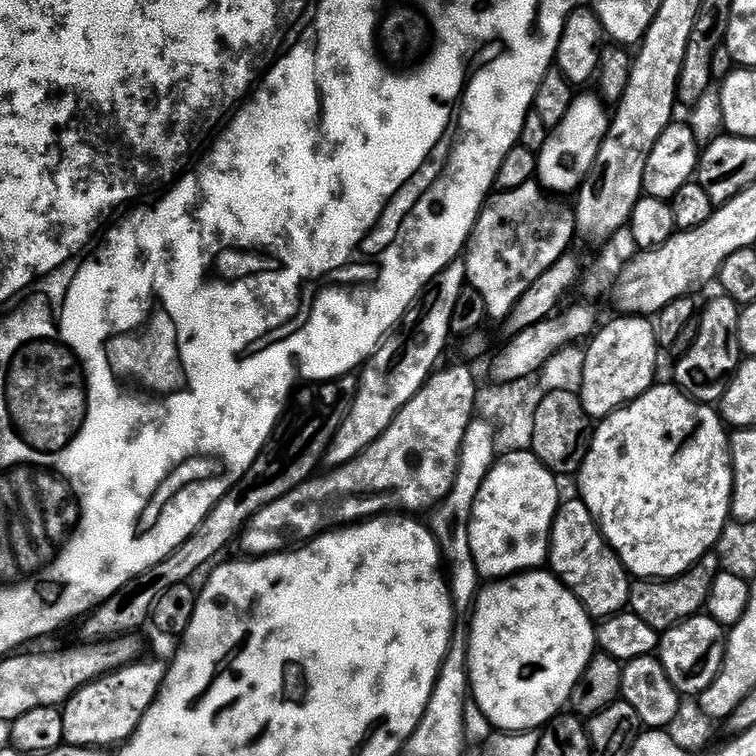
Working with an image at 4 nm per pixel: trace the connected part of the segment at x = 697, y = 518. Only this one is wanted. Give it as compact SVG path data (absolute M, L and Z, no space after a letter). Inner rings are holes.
M657 383L648 389L647 392L630 404L624 405L617 412L603 417L600 424L595 425L594 431L590 436L590 443L584 452L584 460L580 463L578 473L579 499L583 500L584 505L590 510L590 514L600 527L600 532L604 535L609 546L616 552L624 567L636 578L655 578L657 580L673 580L675 576L688 572L697 564L703 556L709 555L717 547L720 535L724 528L730 523L732 515L732 449L730 447L730 432L722 419L721 413L716 412L715 407L707 403L692 399L686 392L671 383Z

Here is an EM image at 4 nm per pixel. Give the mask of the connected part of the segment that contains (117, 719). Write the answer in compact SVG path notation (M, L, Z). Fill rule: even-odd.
M145 659L143 662L137 662L135 664L130 664L126 668L120 668L116 672L109 672L107 676L103 676L100 680L95 680L93 684L86 684L83 688L80 688L76 693L74 693L68 701L63 705L62 711L64 717L62 718L62 730L64 731L64 744L74 747L74 748L102 748L105 750L111 749L111 744L116 744L115 746L123 745L126 741L131 738L131 736L136 733L136 727L142 722L142 718L146 714L146 710L152 703L156 700L156 696L160 692L160 688L164 684L164 673L166 671L165 661L160 660L148 660Z

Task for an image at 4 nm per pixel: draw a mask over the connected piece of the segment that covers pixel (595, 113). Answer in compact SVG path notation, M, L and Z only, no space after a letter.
M577 95L570 110L566 110L566 118L562 118L560 125L549 131L546 146L542 146L536 157L539 183L552 194L575 193L587 178L590 166L594 166L594 158L598 158L598 150L606 138L609 123L609 109L599 95Z

